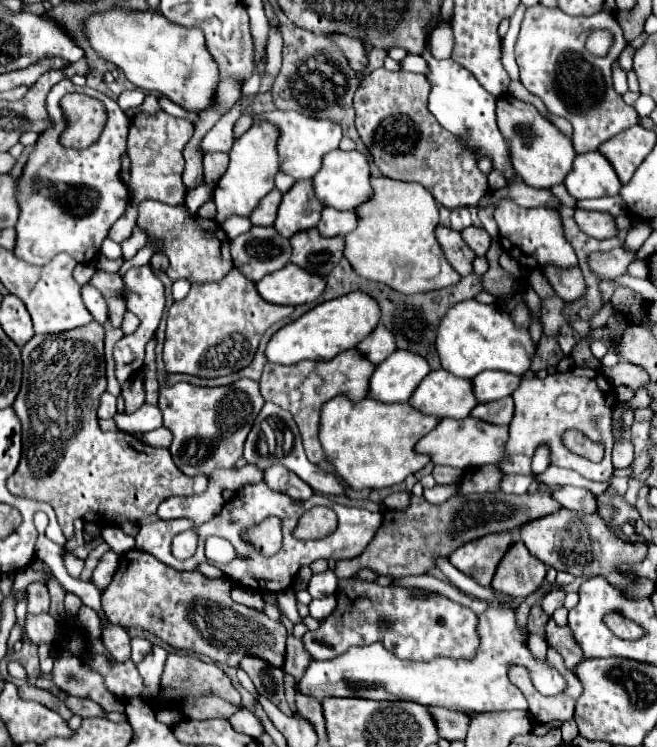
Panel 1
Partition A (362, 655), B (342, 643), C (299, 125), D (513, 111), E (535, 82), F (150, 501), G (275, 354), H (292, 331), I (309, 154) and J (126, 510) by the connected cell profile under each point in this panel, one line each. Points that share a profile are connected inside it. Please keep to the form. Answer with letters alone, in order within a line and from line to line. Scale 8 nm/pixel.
A
B
C I
D
E
F J
G H

